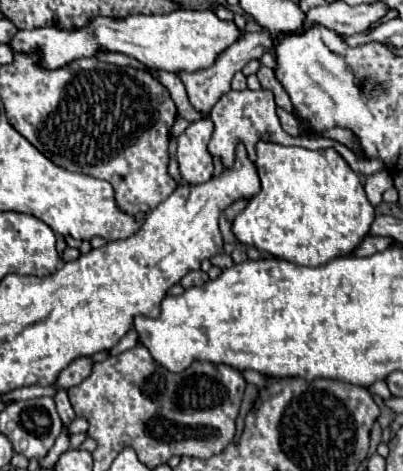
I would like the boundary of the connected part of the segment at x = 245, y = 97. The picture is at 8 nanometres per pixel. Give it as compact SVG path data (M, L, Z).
M245 89L245 91L229 91L229 93L225 93L213 105L209 117L211 117L213 125L215 125L213 137L209 141L209 153L211 153L211 157L217 157L221 161L223 169L231 169L235 165L235 151L237 151L237 145L239 143L245 145L245 151L247 151L249 161L255 161L255 143L257 141L273 141L273 143L281 143L281 145L299 145L299 147L305 147L305 149L333 147L333 149L337 149L345 157L345 161L353 167L353 171L357 175L363 175L363 177L369 177L369 175L375 175L379 171L385 171L385 163L381 159L357 159L353 155L353 151L349 151L347 147L343 147L341 143L337 143L333 139L309 137L309 135L303 135L303 137L291 137L291 135L287 135L281 129L279 119L277 119L273 93L271 91L265 91L265 89L259 89L259 91L251 91L251 89Z

